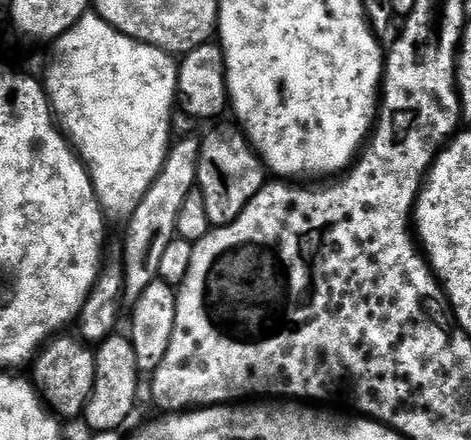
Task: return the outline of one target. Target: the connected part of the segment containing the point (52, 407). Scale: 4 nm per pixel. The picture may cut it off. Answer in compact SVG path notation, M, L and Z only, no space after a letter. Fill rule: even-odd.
M62 334L51 339L37 353L32 364L32 369L34 368L32 383L38 395L48 405L49 411L63 421L74 420L77 416L79 419L85 413L86 403L92 394L96 378L95 349L73 335L71 337L66 335Z

